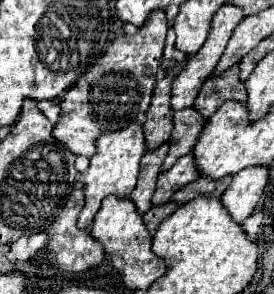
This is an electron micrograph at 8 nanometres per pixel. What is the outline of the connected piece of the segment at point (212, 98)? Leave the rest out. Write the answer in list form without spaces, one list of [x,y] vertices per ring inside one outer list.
[[[238,63],[232,69],[222,71],[222,75],[210,75],[198,93],[194,107],[210,117],[228,99],[246,101],[246,85],[238,79]]]

